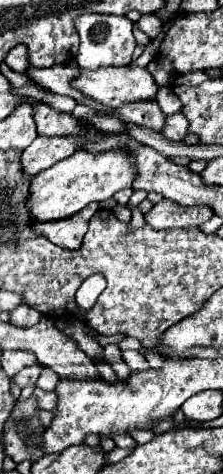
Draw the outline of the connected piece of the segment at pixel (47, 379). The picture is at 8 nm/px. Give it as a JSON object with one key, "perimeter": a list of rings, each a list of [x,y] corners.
{"perimeter":[[[42,365],[42,371],[40,371],[40,377],[38,377],[36,385],[44,391],[52,391],[56,387],[56,381],[58,381],[58,375],[54,375],[54,371],[50,371],[50,367]]]}

